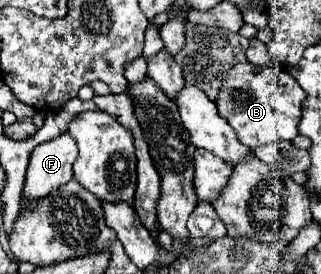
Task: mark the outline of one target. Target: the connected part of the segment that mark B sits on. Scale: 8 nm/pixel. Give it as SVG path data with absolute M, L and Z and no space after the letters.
M247 62L247 64L235 66L235 70L231 74L227 74L227 82L223 84L223 90L219 92L219 98L217 98L217 108L219 108L219 114L237 132L239 142L243 142L245 146L255 150L257 146L271 144L277 140L293 140L299 134L297 126L301 120L301 112L303 112L303 98L305 98L303 90L299 90L295 78L291 78L291 74L287 74L287 70L263 68L263 66L255 66L255 64Z

